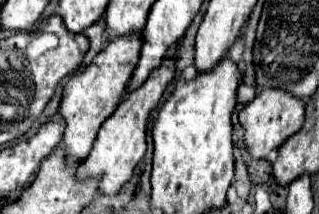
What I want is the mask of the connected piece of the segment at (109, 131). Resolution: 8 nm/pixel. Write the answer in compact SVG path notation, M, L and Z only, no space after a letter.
M169 50L163 64L159 68L155 68L155 72L149 74L149 78L143 82L143 86L139 86L137 90L129 92L121 104L117 106L117 110L103 122L93 150L91 154L81 162L77 176L79 178L99 178L99 194L103 196L115 196L119 192L119 188L131 178L133 168L139 160L143 160L145 150L147 150L147 142L145 142L145 126L149 122L149 114L151 110L157 108L165 86L173 80L175 76L175 60L179 58L179 54L175 50Z

